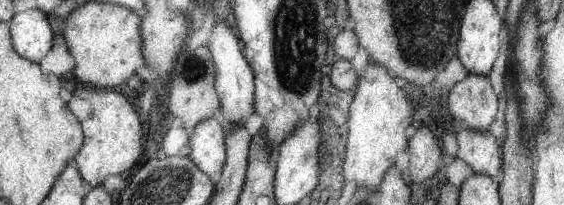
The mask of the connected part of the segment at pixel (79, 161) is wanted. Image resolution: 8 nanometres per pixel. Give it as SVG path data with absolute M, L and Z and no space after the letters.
M77 88L69 101L69 109L77 115L84 127L85 142L76 157L74 164L81 176L90 186L102 184L108 176L132 170L144 152L144 132L138 112L130 102L112 89L84 90Z

